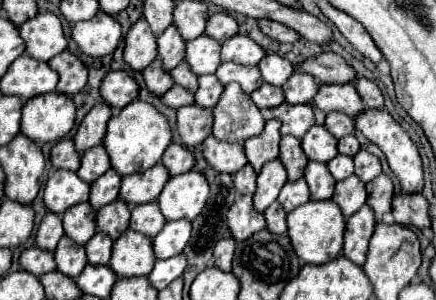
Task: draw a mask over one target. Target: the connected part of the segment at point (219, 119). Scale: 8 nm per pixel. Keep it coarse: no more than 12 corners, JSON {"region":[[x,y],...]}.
{"region":[[227,84],[213,108],[213,136],[245,142],[263,132],[259,108]]}

